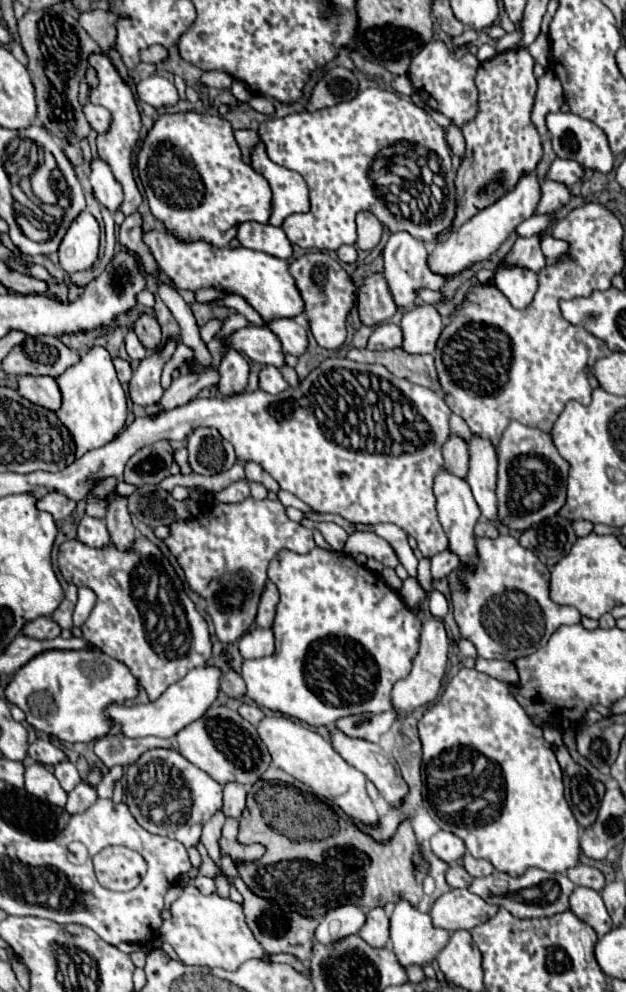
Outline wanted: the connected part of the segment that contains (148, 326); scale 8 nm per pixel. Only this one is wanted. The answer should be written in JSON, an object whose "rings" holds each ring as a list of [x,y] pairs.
{"rings":[[[142,314],[136,322],[136,328],[134,328],[136,336],[140,338],[142,346],[148,348],[148,350],[158,350],[160,344],[162,344],[162,334],[160,334],[160,326],[156,322],[154,316],[150,314]]]}

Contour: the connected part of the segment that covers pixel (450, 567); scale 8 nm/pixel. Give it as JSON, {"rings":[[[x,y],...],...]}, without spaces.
{"rings":[[[444,550],[436,556],[432,556],[432,578],[442,580],[448,578],[456,568],[458,568],[458,556],[452,554],[450,550]]]}

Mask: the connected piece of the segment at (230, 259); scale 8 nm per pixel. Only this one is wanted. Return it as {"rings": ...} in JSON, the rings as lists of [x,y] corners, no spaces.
{"rings":[[[152,230],[144,234],[144,240],[148,242],[160,270],[176,288],[196,292],[200,288],[214,286],[218,290],[226,290],[228,294],[240,294],[252,304],[266,324],[272,320],[296,318],[304,314],[304,300],[300,298],[300,290],[288,272],[286,260],[242,246],[232,250],[228,246],[214,248],[206,242],[178,242],[166,230]]]}

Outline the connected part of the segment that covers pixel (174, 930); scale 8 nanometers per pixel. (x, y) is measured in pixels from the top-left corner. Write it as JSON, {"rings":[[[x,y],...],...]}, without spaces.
{"rings":[[[192,884],[186,886],[182,896],[172,904],[172,918],[164,920],[160,926],[160,940],[168,942],[176,950],[180,962],[190,966],[236,970],[246,960],[266,958],[266,952],[244,920],[242,906],[218,894],[204,896]]]}

